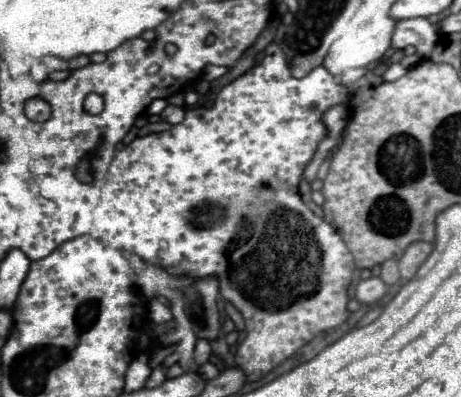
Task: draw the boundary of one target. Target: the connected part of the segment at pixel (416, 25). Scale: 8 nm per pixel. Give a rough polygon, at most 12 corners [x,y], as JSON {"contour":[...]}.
{"contour":[[426,18],[398,22],[392,46],[430,58],[438,30]]}

